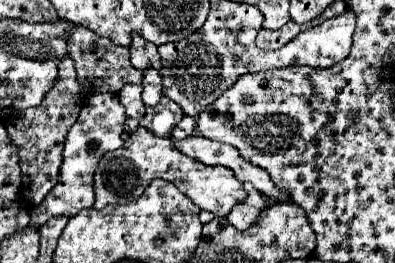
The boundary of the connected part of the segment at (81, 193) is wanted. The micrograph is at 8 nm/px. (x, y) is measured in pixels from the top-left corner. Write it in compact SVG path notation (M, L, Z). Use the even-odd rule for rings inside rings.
M93 94L85 100L83 112L79 120L73 124L71 132L67 134L65 150L63 150L63 164L59 170L59 182L51 188L51 192L43 198L39 206L29 210L31 214L31 228L41 228L55 216L75 216L85 208L93 206L93 172L103 158L103 154L117 150L123 146L123 122L125 122L125 108L121 106L117 94Z

